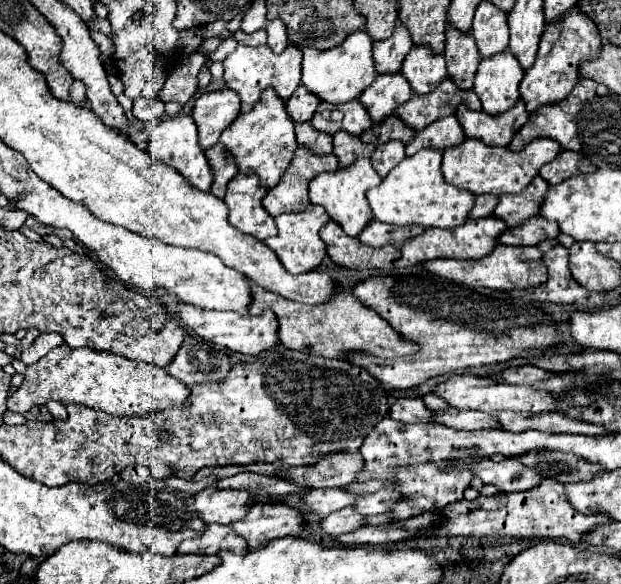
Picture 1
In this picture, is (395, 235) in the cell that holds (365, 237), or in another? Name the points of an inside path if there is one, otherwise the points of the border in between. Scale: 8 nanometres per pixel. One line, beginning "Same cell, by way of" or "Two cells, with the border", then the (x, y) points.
Same cell, by way of (380, 238)

